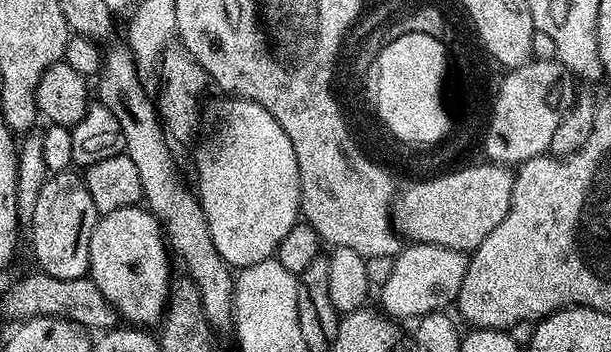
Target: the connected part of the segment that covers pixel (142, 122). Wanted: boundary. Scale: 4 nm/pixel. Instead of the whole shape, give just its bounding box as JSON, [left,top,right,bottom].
[96,44,234,330]

